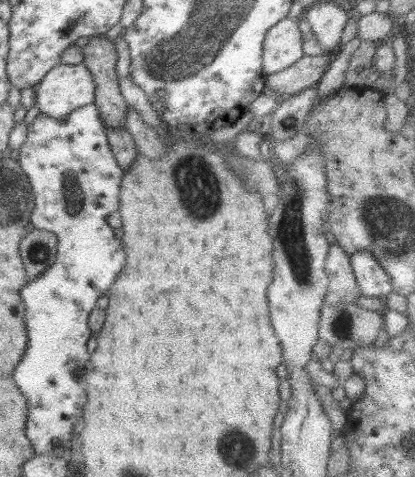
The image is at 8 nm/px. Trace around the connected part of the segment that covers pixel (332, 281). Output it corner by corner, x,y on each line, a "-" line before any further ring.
330,245
324,262
324,272
329,286
324,304
334,306
339,303
353,304
361,296
360,288
352,272
349,255
338,245

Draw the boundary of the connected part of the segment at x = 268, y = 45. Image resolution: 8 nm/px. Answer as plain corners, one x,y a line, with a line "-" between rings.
283,18
266,33
263,42
263,67
269,76
298,62
305,54
303,33
298,20

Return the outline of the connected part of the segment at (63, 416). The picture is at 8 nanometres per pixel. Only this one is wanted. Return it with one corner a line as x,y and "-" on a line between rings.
94,103
80,107
79,109
74,109
64,120
56,120
56,118
40,113
27,126
27,140
24,141
24,144
18,149
18,152
18,164
23,170
23,173
28,177
34,195
35,207
29,218
30,227
48,230
56,235
57,256
54,265
48,267
48,270
40,274
34,281
29,281
28,284
22,288
22,300
24,300
24,307
26,308
24,322
26,322
26,328
28,328
28,348
26,348
24,358
20,360
20,364
18,364
16,370
14,370
14,382
18,384
20,392
24,394
26,402
28,402
26,436
28,436
28,440
32,442
35,454
49,454
52,456
61,453
61,451
65,451
72,441
72,432
74,432
75,429
78,432
82,427
83,408
86,400
84,400
84,387
76,380
76,377
81,375
84,365
89,362
89,358
91,357
91,354
88,353
88,349
86,349
86,342
88,342
88,339
94,332
89,327
88,317
90,317
92,310
98,307
98,298
106,294
107,290
112,286
112,282
116,280
116,276
120,274
120,270
122,270
124,264
126,264
126,254
124,254
124,250
122,250
122,242
116,238
114,228
112,228
107,221
107,218
112,212
119,210
121,180
124,170
114,158
107,139
107,134
105,133
103,120

